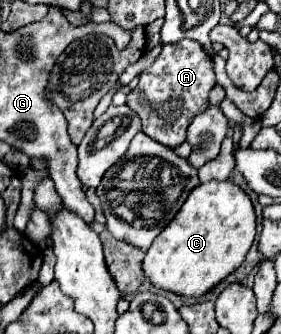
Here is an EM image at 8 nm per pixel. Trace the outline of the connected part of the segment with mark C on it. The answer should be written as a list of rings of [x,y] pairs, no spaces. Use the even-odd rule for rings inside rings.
[[[212,179],[192,189],[178,215],[152,241],[144,257],[144,273],[156,287],[202,297],[240,267],[254,237],[256,211],[250,197],[234,181]]]

